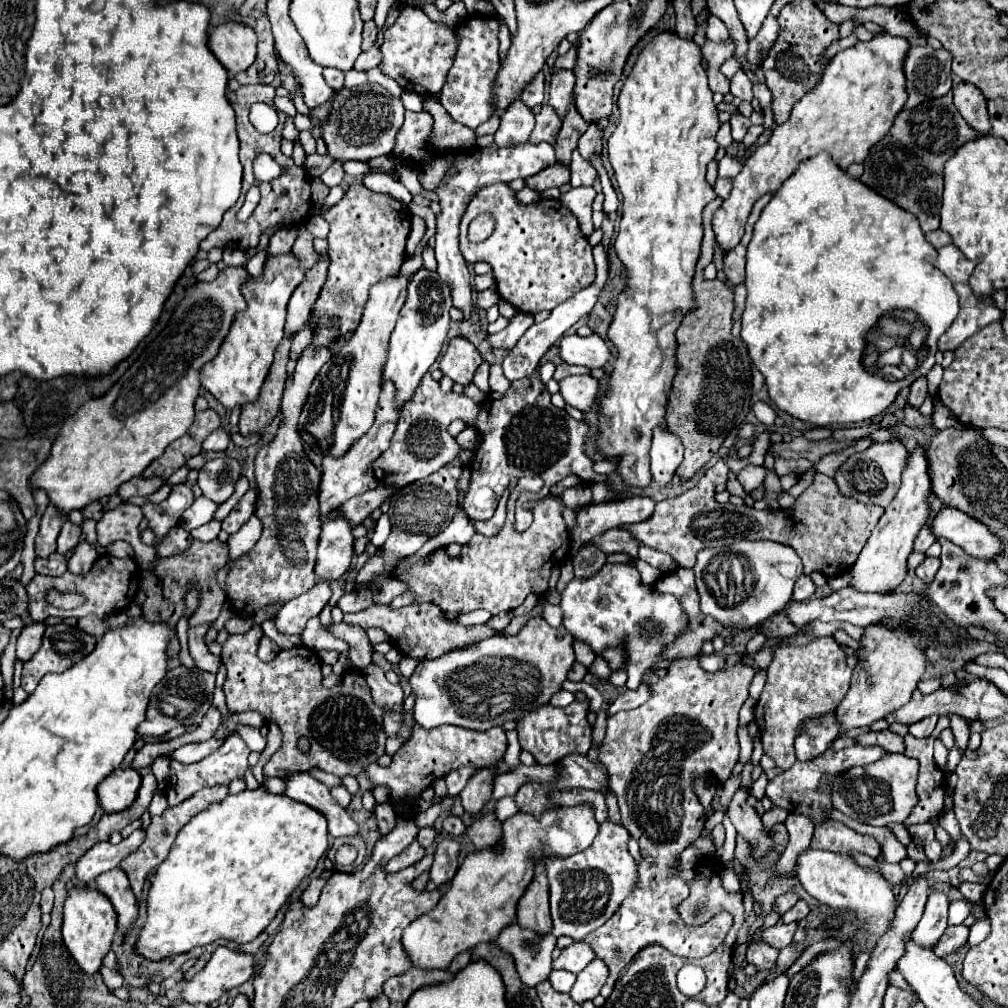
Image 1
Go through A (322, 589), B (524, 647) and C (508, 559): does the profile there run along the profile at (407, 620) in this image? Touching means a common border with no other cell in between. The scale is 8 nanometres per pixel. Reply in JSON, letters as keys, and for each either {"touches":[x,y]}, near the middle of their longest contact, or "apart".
{"A":"apart","B":{"touches":[459,648]},"C":{"touches":[418,602]}}

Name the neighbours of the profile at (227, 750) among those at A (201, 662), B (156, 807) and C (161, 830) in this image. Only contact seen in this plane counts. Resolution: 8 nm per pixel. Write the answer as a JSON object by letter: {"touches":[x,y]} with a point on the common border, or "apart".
{"A":"apart","B":{"touches":[166,798]},"C":{"touches":[198,791]}}

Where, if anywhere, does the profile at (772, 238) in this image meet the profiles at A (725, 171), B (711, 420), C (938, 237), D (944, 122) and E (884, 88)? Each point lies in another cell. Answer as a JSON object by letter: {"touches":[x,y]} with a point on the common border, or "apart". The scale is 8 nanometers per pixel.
{"A":"apart","B":{"touches":[747,350]},"C":{"touches":[930,241]},"D":{"touches":[903,209]},"E":{"touches":[812,157]}}

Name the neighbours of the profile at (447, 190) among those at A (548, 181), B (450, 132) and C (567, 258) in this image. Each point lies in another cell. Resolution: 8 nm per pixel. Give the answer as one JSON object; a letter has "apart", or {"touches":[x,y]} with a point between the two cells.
{"A":{"touches":[541,170]},"B":{"touches":[462,148]},"C":{"touches":[465,210]}}

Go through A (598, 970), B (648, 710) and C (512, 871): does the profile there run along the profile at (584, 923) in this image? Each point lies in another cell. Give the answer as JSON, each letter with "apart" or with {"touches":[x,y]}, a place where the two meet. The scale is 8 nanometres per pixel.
{"A":"apart","B":{"touches":[618,907]},"C":{"touches":[576,853]}}

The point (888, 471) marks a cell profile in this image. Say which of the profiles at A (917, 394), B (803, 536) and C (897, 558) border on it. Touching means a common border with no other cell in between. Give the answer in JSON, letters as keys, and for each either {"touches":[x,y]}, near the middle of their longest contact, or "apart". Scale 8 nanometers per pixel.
{"A":"apart","B":{"touches":[853,496]},"C":{"touches":[900,482]}}

